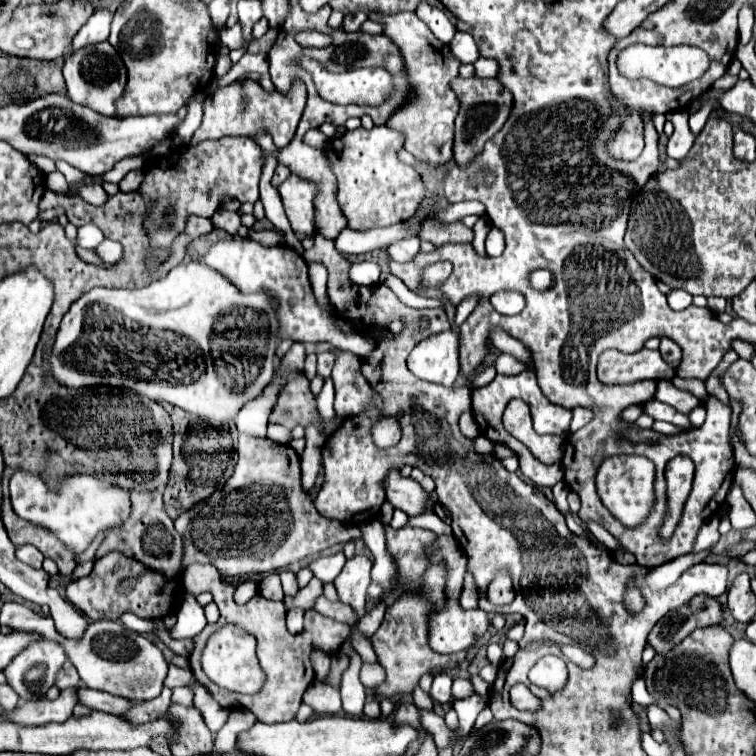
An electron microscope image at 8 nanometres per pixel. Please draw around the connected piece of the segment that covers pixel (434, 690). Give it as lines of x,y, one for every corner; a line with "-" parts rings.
435,674
433,686
429,690
431,698
437,700
437,702
441,702
441,704
449,702
451,700
451,682
453,682
451,676
447,676
447,674

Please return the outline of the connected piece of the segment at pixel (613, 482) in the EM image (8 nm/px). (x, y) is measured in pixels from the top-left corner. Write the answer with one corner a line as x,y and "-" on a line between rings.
611,456
605,458
597,472
597,492
609,512
625,526
637,526
649,514
653,504
653,480
655,466
645,456

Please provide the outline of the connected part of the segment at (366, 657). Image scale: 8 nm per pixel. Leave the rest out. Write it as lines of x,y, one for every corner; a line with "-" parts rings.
353,634
353,648
357,650
357,654
361,656
363,662
367,662
367,664
375,664
377,662
375,652
371,648
371,642
367,638
363,638
361,634

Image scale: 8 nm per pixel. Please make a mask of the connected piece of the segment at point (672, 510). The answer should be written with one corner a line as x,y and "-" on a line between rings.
685,456
673,458
665,468
665,480
667,480
667,494
669,494
669,514
665,514
665,522
661,524
659,536
663,540
669,540
673,536
673,530
677,528
677,522
681,518
681,506
685,506
685,498
689,496
691,482
693,482
693,462

